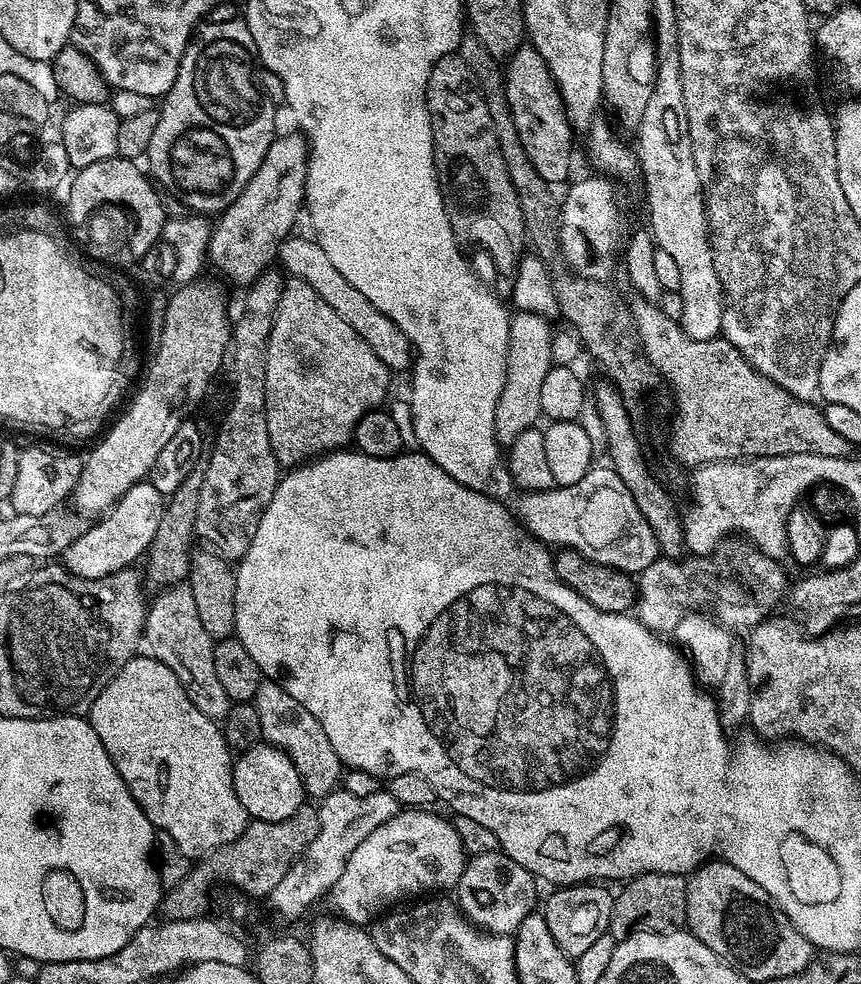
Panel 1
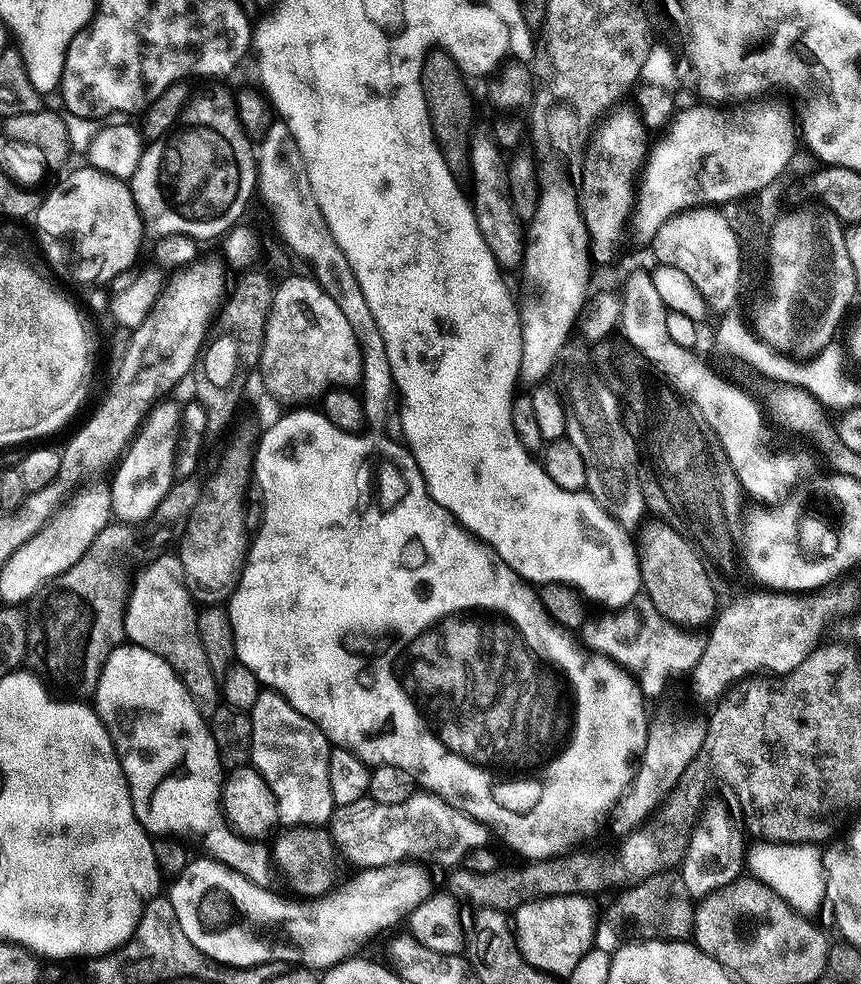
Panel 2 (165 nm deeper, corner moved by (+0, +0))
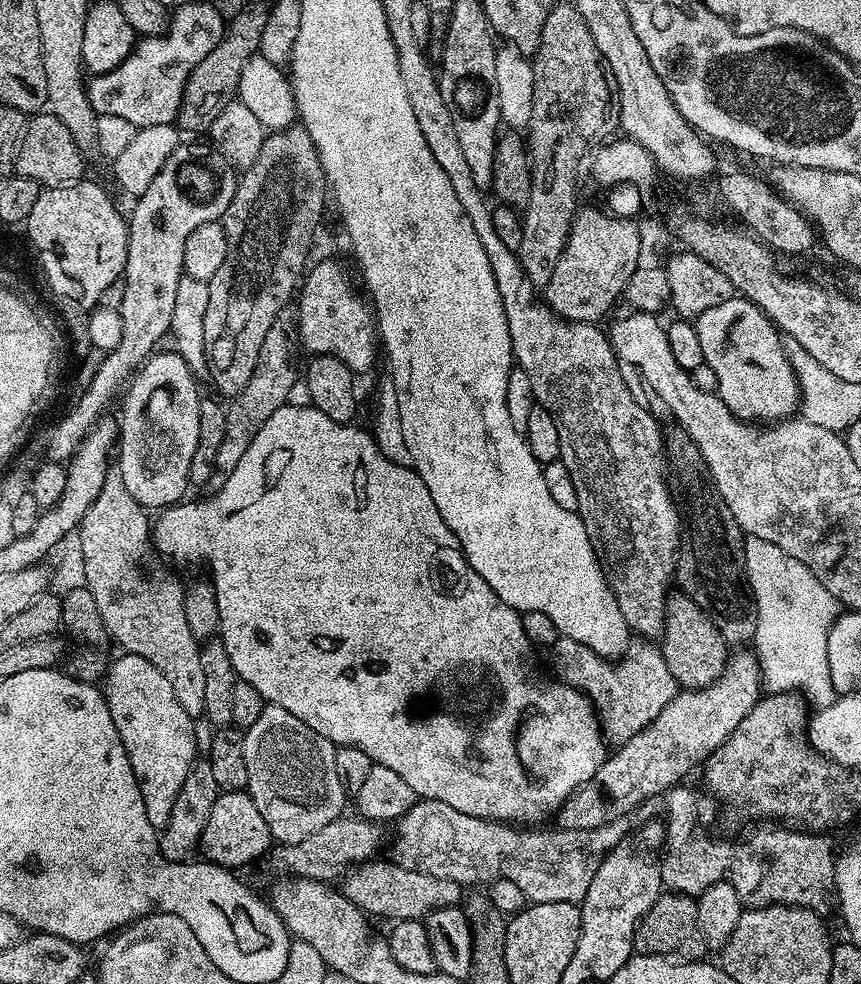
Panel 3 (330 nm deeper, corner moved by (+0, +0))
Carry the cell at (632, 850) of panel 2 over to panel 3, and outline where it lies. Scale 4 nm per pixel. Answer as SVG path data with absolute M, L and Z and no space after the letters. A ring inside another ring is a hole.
M381 858L365 861L353 867L344 877L340 891L367 915L384 916L391 921L415 920L425 917L435 908L457 907L464 898L464 888L450 879L434 878L420 871L400 867Z

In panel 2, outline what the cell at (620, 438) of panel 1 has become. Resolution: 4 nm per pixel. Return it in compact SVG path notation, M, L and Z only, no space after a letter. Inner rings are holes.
M649 520L641 523L636 534L637 560L644 594L654 604L659 614L666 617L669 622L685 628L700 628L704 623L707 625L715 617L718 608L718 604L716 606L718 590L710 582L701 559L697 557L696 551L690 546L688 540L679 533L679 529L669 521Z

